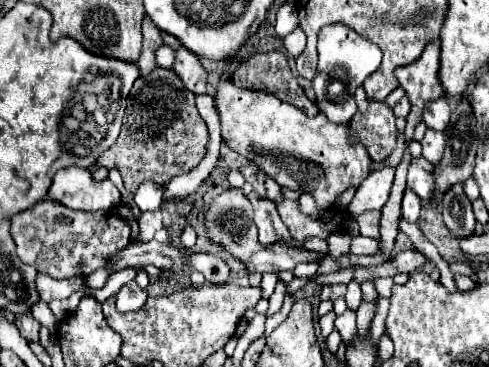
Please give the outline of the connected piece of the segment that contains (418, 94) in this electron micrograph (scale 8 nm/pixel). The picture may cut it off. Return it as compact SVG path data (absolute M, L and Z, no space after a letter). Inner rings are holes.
M430 40L420 58L408 66L394 70L394 76L410 98L412 110L406 118L406 144L412 140L414 128L420 122L420 110L428 98L442 96L442 86L436 80L436 68L440 68L440 40Z

